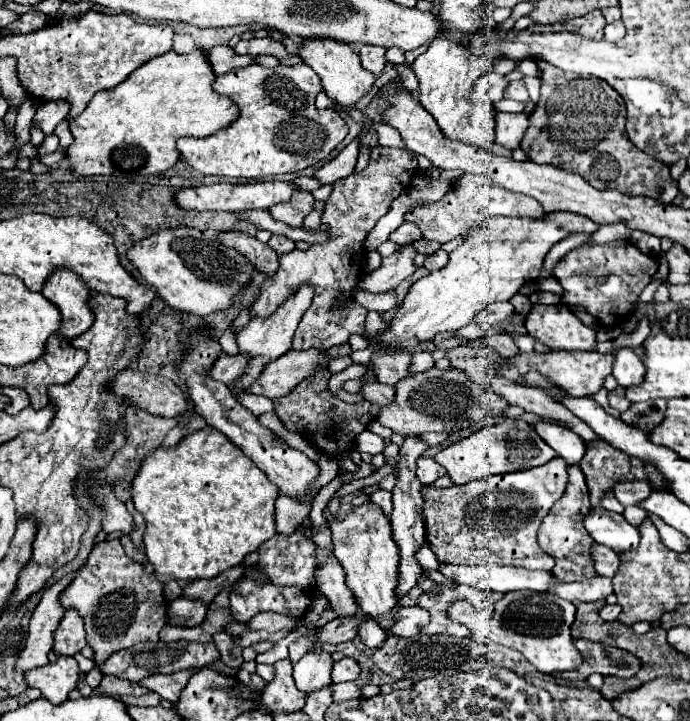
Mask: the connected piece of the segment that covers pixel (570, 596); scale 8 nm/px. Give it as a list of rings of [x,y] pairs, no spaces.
[[[593,577],[579,583],[555,583],[549,587],[549,593],[567,601],[599,601],[613,593],[611,579]]]

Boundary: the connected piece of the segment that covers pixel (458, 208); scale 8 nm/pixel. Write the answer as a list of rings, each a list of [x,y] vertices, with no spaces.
[[[467,173],[467,175],[459,177],[457,183],[453,183],[449,193],[446,193],[442,199],[433,204],[408,211],[404,219],[416,224],[425,239],[444,244],[481,227],[489,217],[499,217],[499,215],[501,217],[541,219],[545,215],[545,211],[541,209],[541,205],[537,201],[533,201],[533,197],[517,195],[513,191],[499,187],[497,183],[489,181],[487,177]]]

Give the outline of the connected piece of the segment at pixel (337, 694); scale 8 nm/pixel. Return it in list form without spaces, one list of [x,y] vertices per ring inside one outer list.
[[[353,681],[331,685],[331,689],[333,689],[333,701],[335,701],[335,703],[341,703],[341,701],[349,701],[349,699],[361,697],[361,691],[359,691],[359,687],[357,687]]]

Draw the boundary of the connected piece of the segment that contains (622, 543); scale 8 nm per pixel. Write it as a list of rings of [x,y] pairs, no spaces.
[[[591,509],[589,517],[585,517],[585,529],[597,543],[611,547],[615,553],[633,551],[641,541],[637,527],[633,527],[623,515],[607,509]]]

